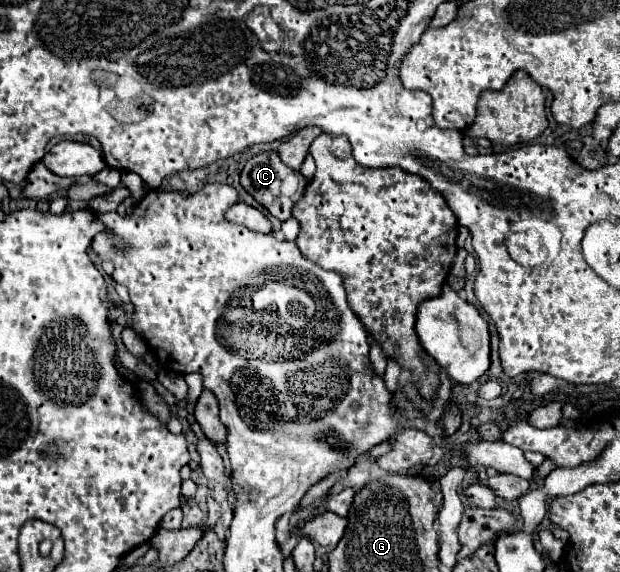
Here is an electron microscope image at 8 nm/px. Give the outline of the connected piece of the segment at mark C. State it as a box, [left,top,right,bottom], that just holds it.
[241,151,307,221]

